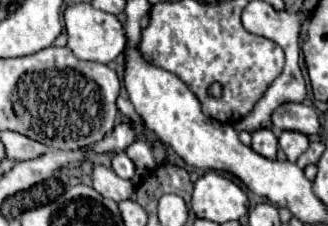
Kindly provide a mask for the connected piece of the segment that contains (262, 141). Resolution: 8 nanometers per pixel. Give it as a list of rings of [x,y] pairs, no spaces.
[[[270,128],[256,130],[252,134],[252,150],[264,158],[276,160],[276,150],[278,150],[278,138]]]

